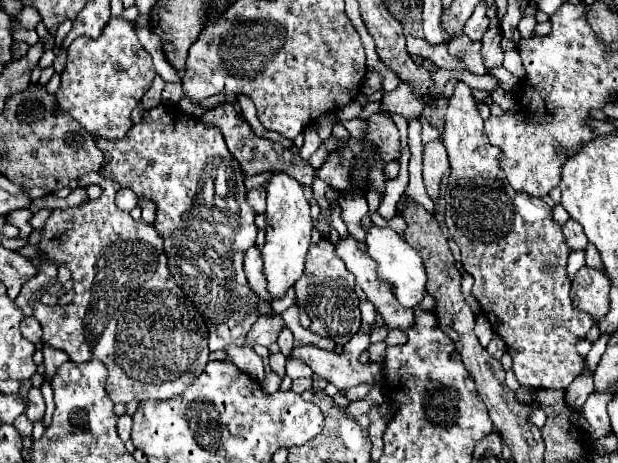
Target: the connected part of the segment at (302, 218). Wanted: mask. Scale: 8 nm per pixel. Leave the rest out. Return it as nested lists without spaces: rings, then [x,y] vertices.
[[[275,172],[267,184],[267,242],[261,248],[261,256],[265,262],[267,290],[273,298],[281,298],[289,286],[293,286],[303,276],[305,254],[311,244],[311,216],[309,202],[303,194],[303,188],[297,180],[283,172]]]

